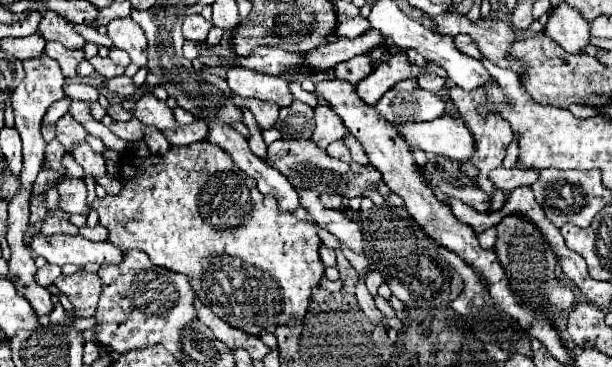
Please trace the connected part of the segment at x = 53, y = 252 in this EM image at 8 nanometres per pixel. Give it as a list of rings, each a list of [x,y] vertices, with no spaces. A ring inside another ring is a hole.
[[[38,234],[30,238],[30,248],[42,256],[50,264],[76,264],[84,266],[88,262],[96,262],[100,266],[104,264],[114,264],[122,262],[122,252],[114,248],[108,240],[104,242],[90,242],[86,238],[78,236],[66,236],[66,234],[54,234],[54,236],[44,236]]]

